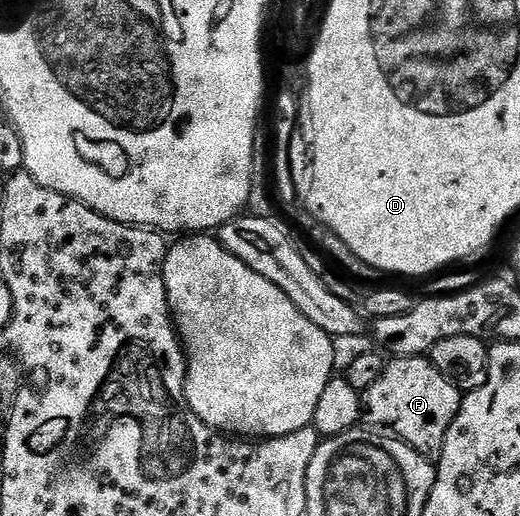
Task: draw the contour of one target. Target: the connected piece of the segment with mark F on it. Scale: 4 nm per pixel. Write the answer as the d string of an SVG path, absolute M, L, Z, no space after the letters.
M429 357L394 358L387 361L380 380L362 394L364 422L367 427L389 432L426 458L436 460L442 455L446 433L452 420L456 420L463 397L463 391L444 380Z

